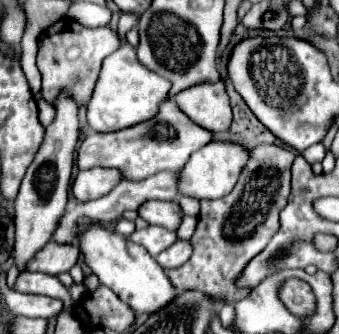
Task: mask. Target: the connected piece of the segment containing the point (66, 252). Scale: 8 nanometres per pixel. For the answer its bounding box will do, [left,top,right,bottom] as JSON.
[28,242,80,274]

